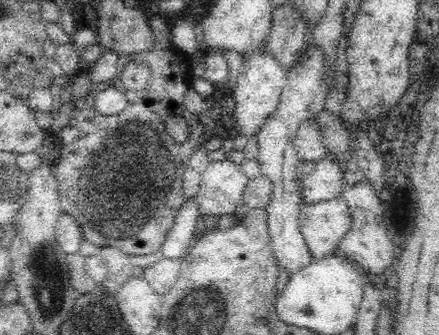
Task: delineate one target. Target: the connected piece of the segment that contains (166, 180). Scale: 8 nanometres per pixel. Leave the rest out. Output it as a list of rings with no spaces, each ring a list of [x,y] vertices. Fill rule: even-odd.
[[[151,17],[151,21],[149,21],[149,25],[151,25],[151,29],[153,35],[155,37],[155,45],[149,48],[149,51],[145,51],[139,54],[121,54],[119,57],[119,61],[121,63],[137,63],[141,65],[145,65],[149,68],[149,81],[147,81],[147,85],[145,85],[144,89],[139,89],[139,91],[135,91],[135,89],[127,89],[125,87],[125,83],[121,81],[123,75],[123,70],[119,71],[115,78],[111,80],[109,83],[102,82],[101,84],[97,84],[95,86],[91,86],[90,90],[85,93],[81,99],[74,101],[73,115],[71,115],[69,125],[78,131],[78,138],[75,141],[69,141],[69,143],[60,142],[56,148],[56,163],[53,166],[53,174],[55,179],[57,179],[59,184],[59,202],[61,207],[61,212],[64,214],[69,214],[74,217],[76,223],[79,224],[80,229],[82,230],[82,237],[87,242],[90,242],[96,247],[116,247],[126,253],[128,255],[147,255],[150,253],[155,253],[161,249],[163,242],[165,241],[165,237],[167,237],[167,232],[171,229],[171,225],[173,225],[173,221],[175,217],[177,217],[177,213],[179,209],[183,206],[183,203],[186,201],[184,189],[182,186],[183,174],[188,171],[190,165],[190,159],[193,151],[201,145],[202,134],[207,130],[211,132],[212,138],[217,136],[218,134],[224,135],[223,139],[231,136],[231,129],[228,126],[228,123],[224,123],[227,125],[226,127],[222,127],[220,123],[216,123],[211,117],[210,113],[205,109],[203,111],[204,115],[201,117],[196,117],[194,113],[189,112],[187,108],[183,105],[184,95],[187,91],[187,87],[190,87],[190,82],[192,81],[192,76],[189,74],[189,70],[186,67],[188,56],[182,49],[179,49],[172,45],[172,37],[171,32],[169,33],[169,27],[167,27],[167,23],[165,23],[165,19],[161,19],[161,17]],[[110,86],[116,88],[121,91],[128,100],[128,104],[126,108],[118,113],[118,115],[100,115],[100,113],[93,108],[93,95],[97,95],[97,93],[101,92],[103,88]],[[165,117],[183,117],[187,121],[188,127],[190,128],[189,138],[187,141],[183,141],[183,143],[176,143],[176,141],[167,134],[167,124],[165,124]]]

